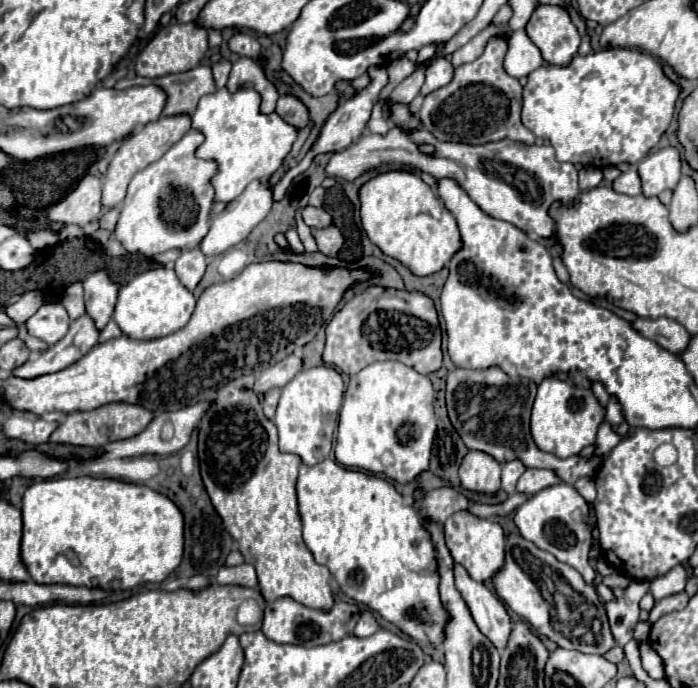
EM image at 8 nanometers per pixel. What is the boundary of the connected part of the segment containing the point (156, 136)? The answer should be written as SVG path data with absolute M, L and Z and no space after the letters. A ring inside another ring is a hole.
M162 116L160 122L150 122L148 126L144 126L140 132L136 134L130 134L128 138L122 140L122 146L118 148L116 156L112 158L110 166L108 166L108 172L104 176L104 186L102 186L102 206L104 208L114 208L114 206L120 206L124 202L124 196L126 196L126 188L132 180L132 176L146 168L150 162L156 162L158 158L162 158L162 154L172 146L176 144L186 132L190 130L190 118L188 116L176 116L176 118L168 118L168 116Z

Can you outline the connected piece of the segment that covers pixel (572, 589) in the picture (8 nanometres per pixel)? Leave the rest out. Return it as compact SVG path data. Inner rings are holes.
M512 534L506 538L506 564L504 570L496 574L494 584L498 596L514 614L518 614L538 634L548 636L558 646L580 650L586 654L606 654L610 648L616 646L608 626L606 610L594 586L586 584L578 570L572 570L572 566L564 566L564 562L556 560L544 550L538 550L522 536ZM570 596L574 596L578 604L570 602ZM558 604L564 604L566 608L558 608Z

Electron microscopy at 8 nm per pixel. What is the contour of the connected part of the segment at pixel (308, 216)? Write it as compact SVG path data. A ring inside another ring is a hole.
M306 206L302 210L302 218L310 228L324 228L332 224L330 214L324 208L314 208L314 206Z

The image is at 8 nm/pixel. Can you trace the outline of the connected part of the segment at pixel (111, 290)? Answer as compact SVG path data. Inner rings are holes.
M104 270L90 274L82 286L84 286L86 314L92 318L96 330L102 330L108 324L108 320L112 318L118 286L108 278L108 274Z

